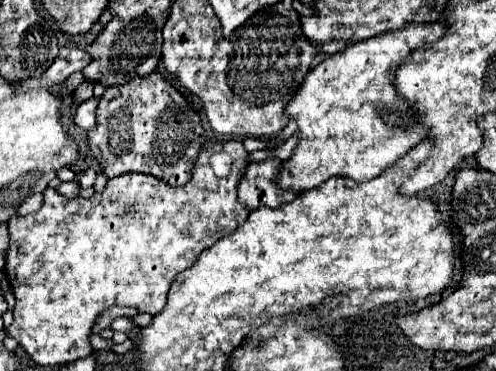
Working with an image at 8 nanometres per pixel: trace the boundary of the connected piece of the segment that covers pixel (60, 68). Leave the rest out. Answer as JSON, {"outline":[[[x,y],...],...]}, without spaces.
{"outline":[[[61,48],[59,58],[41,74],[39,78],[33,78],[31,82],[25,82],[25,88],[51,88],[51,84],[67,80],[73,72],[83,70],[87,64],[91,64],[91,56],[81,48]]]}

